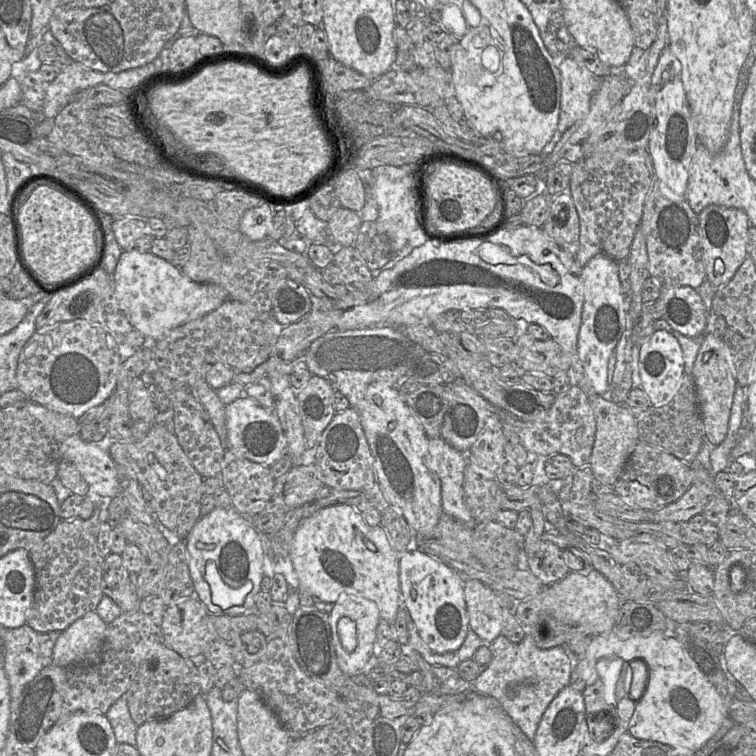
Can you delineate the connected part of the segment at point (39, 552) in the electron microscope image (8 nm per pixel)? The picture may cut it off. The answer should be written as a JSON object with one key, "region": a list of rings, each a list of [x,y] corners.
{"region":[[[96,506],[92,516],[83,520],[62,520],[55,530],[47,536],[36,551],[30,552],[30,559],[36,572],[36,587],[32,605],[27,613],[26,625],[38,633],[51,631],[64,631],[77,619],[86,613],[96,611],[104,596],[102,591],[102,578],[105,557],[98,548],[98,532],[100,526],[99,508]]]}

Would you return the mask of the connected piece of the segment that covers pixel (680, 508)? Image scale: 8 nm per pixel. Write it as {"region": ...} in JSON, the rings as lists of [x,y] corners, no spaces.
{"region":[[[695,484],[677,501],[653,512],[654,522],[688,522],[693,516],[702,514],[711,496]]]}

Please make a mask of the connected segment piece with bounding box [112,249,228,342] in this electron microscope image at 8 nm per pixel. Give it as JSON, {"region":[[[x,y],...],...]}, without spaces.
{"region":[[[137,249],[123,251],[112,275],[112,286],[121,311],[149,342],[161,340],[181,325],[204,317],[228,299],[222,287],[194,282],[175,264]]]}

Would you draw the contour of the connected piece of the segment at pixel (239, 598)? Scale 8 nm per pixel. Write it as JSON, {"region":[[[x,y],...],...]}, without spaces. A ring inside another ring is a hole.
{"region":[[[215,507],[197,521],[185,541],[195,597],[205,605],[209,613],[229,616],[257,613],[254,611],[255,600],[261,590],[260,584],[264,577],[263,563],[267,550],[266,542],[252,523],[233,507]]]}

